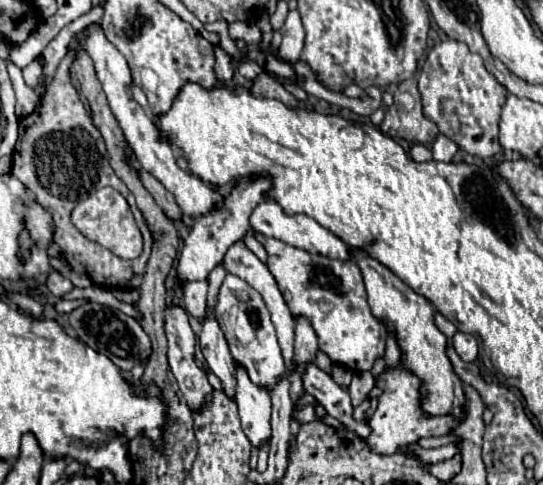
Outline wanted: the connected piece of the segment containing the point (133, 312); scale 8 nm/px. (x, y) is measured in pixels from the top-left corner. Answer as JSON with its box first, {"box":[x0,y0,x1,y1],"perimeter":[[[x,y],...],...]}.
{"box":[63,284,141,319],"perimeter":[[[93,284],[86,289],[80,289],[75,287],[70,293],[63,296],[63,300],[77,300],[87,298],[93,302],[102,304],[102,306],[110,306],[110,308],[118,309],[128,316],[135,319],[141,318],[140,312],[137,310],[135,304],[127,304],[117,300],[110,289],[104,288],[104,286],[98,286]]]}

